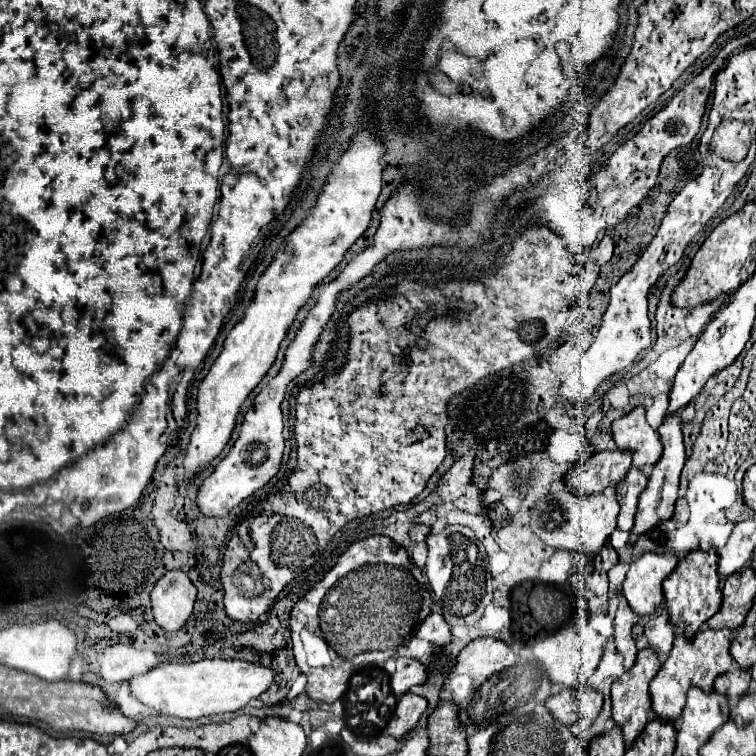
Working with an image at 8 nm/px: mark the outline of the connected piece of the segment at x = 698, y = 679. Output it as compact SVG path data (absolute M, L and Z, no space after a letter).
M702 629L692 639L684 639L680 633L674 639L674 647L656 673L656 677L650 681L650 695L652 695L652 709L654 713L664 721L676 721L680 717L680 711L686 703L686 693L692 685L702 687L704 691L712 691L714 679L722 675L724 671L730 671L734 665L734 659L730 655L730 629Z

